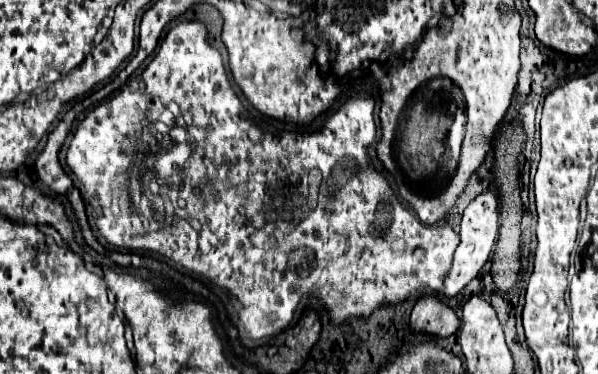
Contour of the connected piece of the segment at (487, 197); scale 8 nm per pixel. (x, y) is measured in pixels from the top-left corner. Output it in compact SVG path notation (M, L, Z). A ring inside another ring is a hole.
M487 190L483 194L479 194L463 212L463 220L461 220L461 242L455 250L455 258L451 264L451 270L445 276L445 284L443 284L443 294L445 298L453 298L457 296L473 278L477 278L479 270L483 268L483 264L487 262L491 248L497 240L497 230L499 230L499 222L497 222L497 194L493 190Z

